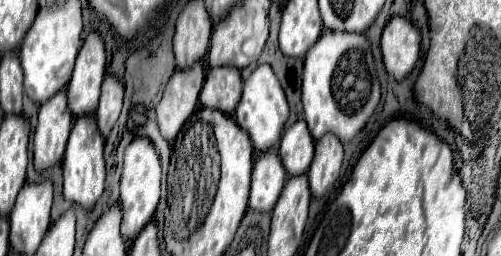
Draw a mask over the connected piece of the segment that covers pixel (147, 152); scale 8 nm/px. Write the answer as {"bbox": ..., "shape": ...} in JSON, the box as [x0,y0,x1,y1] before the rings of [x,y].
{"bbox":[119,136,161,240],"shape":[[[139,136],[127,146],[123,156],[123,174],[119,184],[119,205],[123,210],[123,224],[121,224],[123,238],[133,240],[141,232],[141,228],[153,218],[153,212],[159,202],[159,184],[161,184],[159,154],[147,138]]]}

